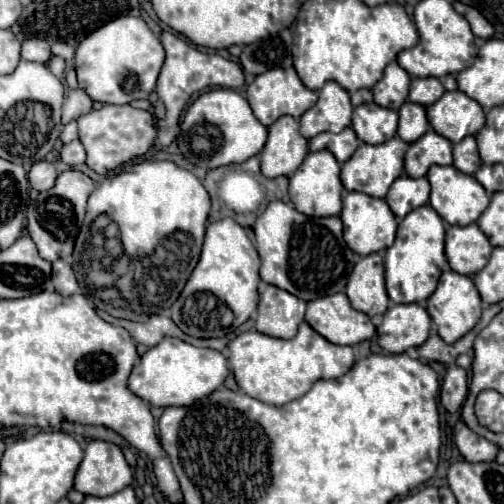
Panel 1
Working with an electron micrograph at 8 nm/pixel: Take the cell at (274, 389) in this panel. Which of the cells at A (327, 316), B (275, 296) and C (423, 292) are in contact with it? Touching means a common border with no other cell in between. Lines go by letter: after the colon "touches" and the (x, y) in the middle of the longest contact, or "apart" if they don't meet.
A: touches (324, 337)
B: touches (278, 337)
C: apart

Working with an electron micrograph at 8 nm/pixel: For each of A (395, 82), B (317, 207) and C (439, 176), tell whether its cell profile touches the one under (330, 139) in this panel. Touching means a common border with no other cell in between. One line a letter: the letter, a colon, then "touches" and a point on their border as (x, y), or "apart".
A: apart
B: touches (330, 153)
C: apart

